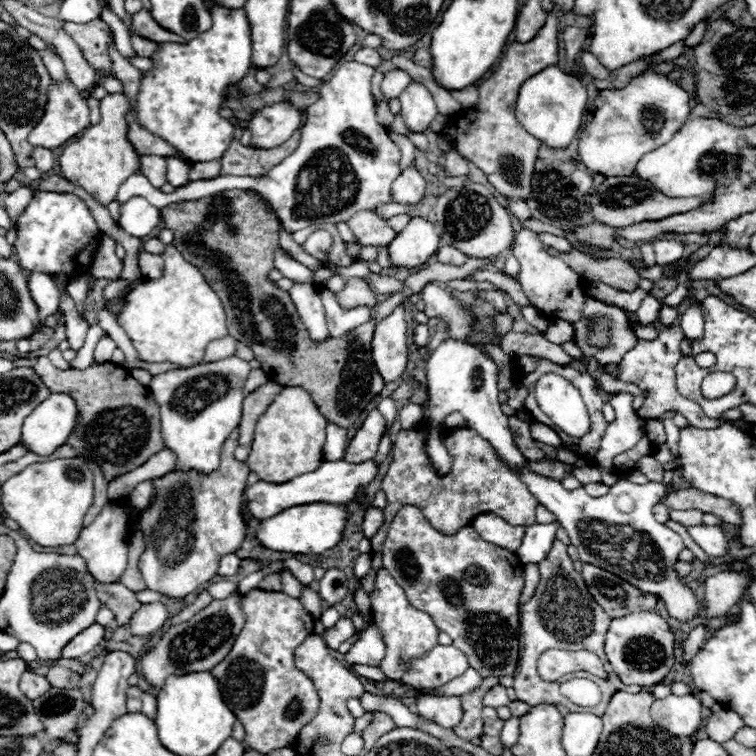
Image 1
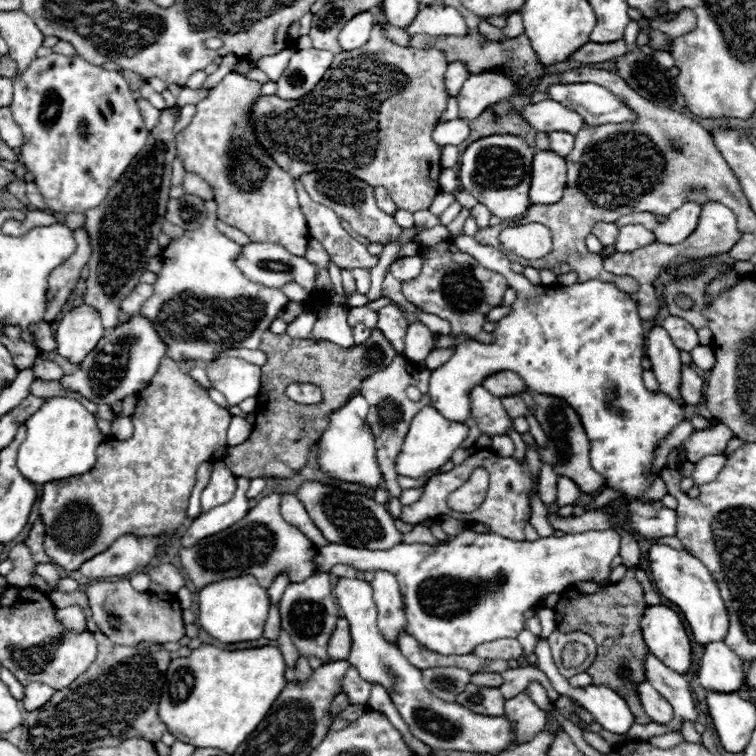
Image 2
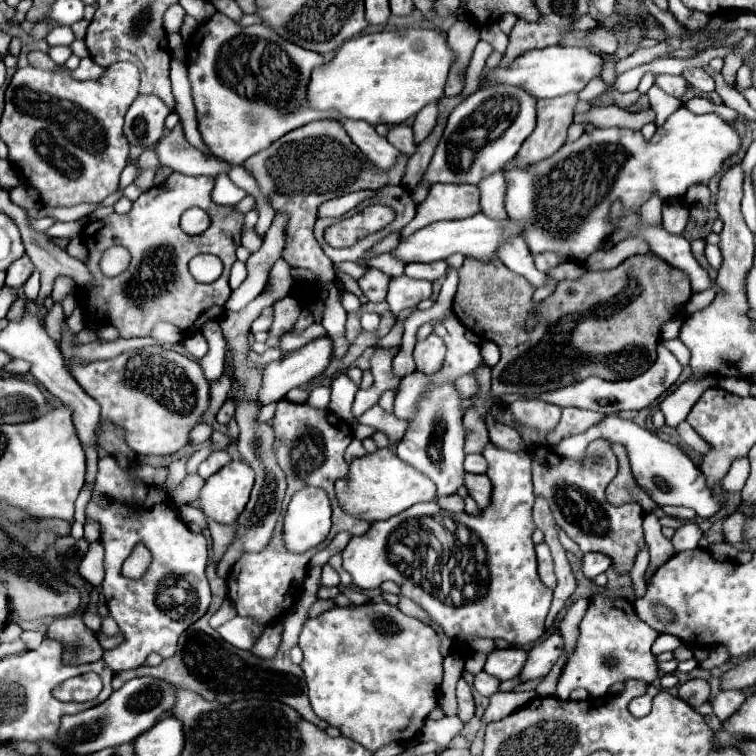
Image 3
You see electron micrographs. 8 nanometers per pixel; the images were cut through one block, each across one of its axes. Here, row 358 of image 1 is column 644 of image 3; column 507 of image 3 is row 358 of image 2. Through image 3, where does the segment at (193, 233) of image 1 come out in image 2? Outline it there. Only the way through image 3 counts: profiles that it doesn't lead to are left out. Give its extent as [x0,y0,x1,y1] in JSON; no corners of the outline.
[224,330,398,478]

